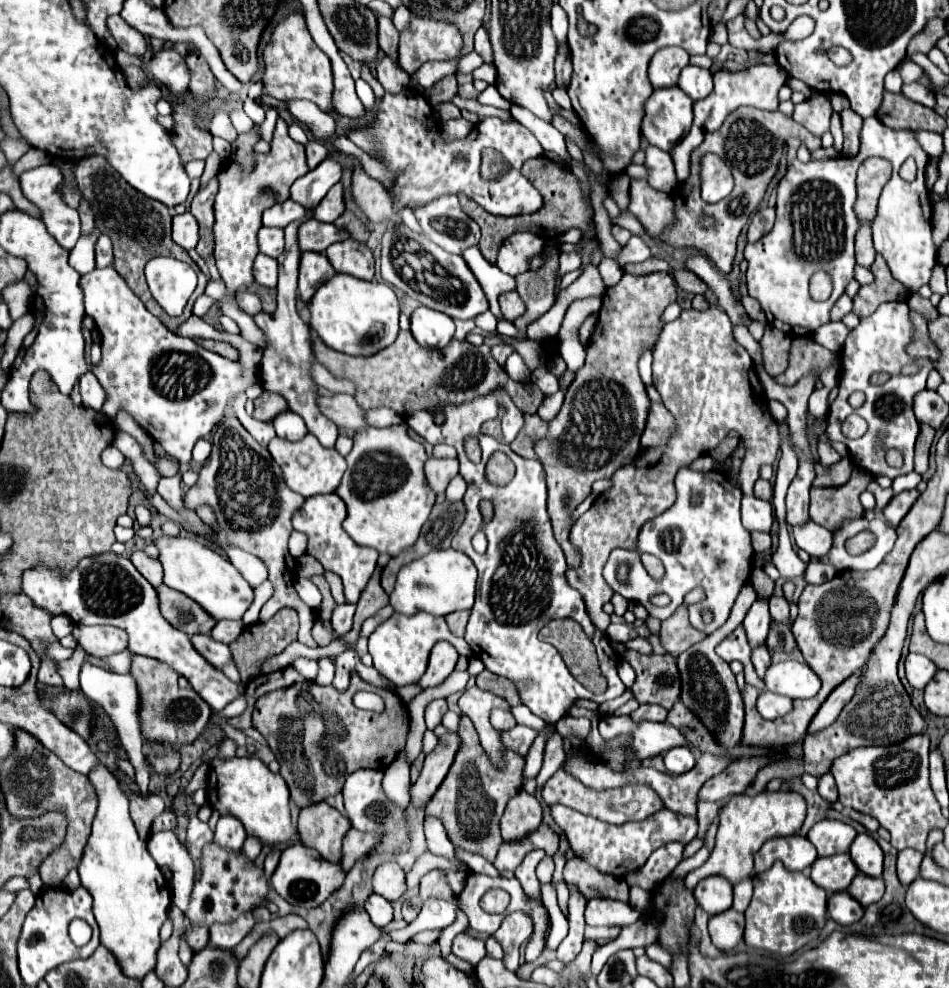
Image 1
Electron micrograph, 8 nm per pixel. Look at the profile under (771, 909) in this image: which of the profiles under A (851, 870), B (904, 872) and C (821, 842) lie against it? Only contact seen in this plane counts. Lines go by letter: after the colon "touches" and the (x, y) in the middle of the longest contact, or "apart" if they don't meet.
A: touches (816, 884)
B: apart
C: apart

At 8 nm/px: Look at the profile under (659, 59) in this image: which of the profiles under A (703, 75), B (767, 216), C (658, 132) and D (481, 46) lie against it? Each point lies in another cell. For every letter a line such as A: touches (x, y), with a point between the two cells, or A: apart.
A: touches (679, 74)
B: apart
C: touches (665, 87)
D: apart

